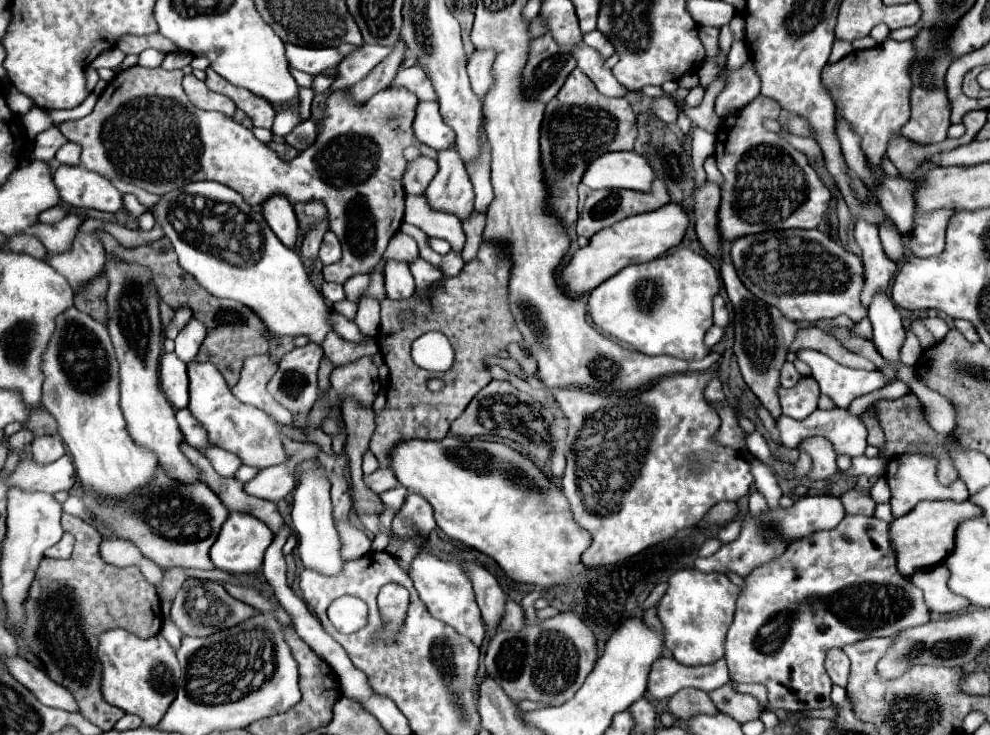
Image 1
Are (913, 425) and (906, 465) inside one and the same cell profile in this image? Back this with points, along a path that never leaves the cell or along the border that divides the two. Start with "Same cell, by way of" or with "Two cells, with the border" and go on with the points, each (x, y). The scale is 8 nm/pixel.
Two cells, with the border (887, 461), (891, 460), (891, 458), (910, 453), (931, 455), (939, 459), (937, 476), (938, 481), (942, 485), (950, 485), (957, 478)

